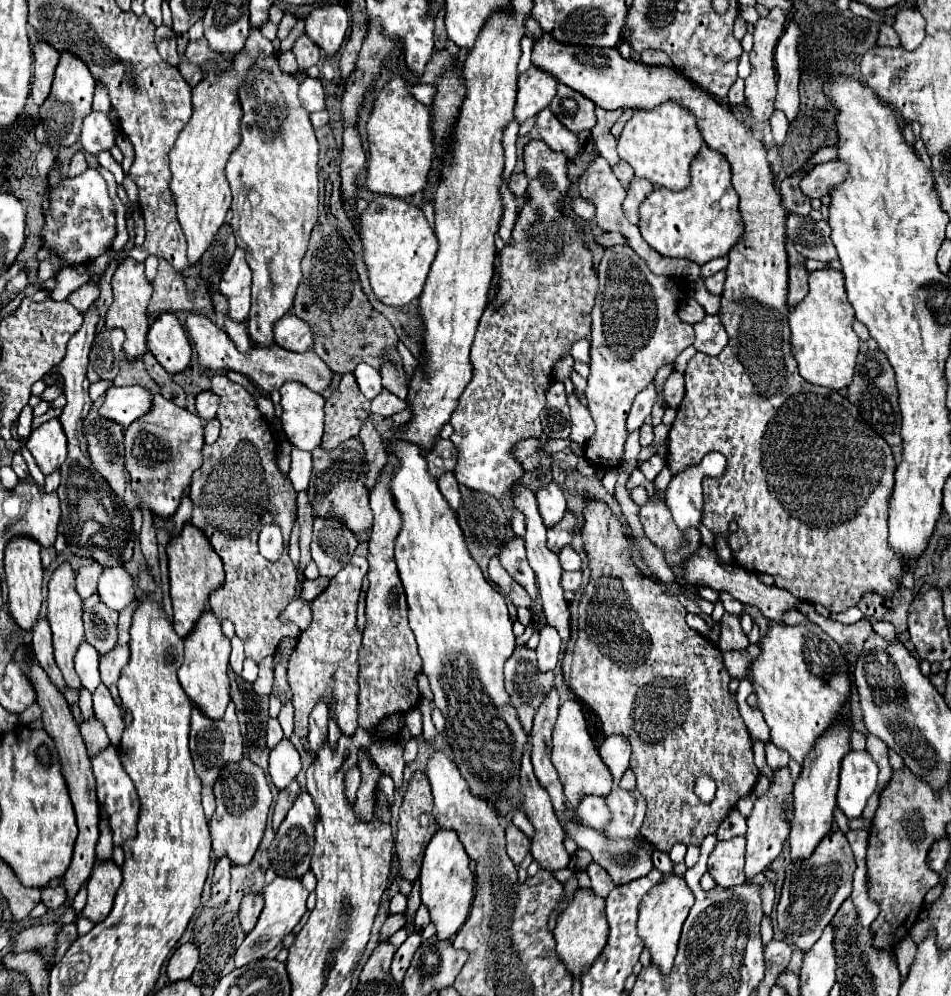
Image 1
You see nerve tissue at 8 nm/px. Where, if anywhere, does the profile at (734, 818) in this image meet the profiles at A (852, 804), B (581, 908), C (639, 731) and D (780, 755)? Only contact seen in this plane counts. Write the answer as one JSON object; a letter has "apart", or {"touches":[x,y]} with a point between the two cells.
{"A":"apart","B":"apart","C":{"touches":[722,819]},"D":"apart"}

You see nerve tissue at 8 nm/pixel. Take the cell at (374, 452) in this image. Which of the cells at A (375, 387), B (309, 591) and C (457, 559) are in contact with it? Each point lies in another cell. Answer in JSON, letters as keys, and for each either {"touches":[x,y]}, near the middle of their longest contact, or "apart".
{"A":"apart","B":"apart","C":{"touches":[383,447]}}

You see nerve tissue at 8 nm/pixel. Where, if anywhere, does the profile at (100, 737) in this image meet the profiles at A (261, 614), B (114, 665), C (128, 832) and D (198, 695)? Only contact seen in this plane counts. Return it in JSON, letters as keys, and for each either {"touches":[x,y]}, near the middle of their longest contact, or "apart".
{"A":"apart","B":"apart","C":{"touches":[100,750]},"D":"apart"}

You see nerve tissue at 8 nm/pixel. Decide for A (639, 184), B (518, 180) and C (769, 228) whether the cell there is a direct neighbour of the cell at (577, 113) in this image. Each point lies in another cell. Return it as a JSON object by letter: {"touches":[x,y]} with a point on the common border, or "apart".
{"A":"apart","B":"apart","C":{"touches":[578,92]}}

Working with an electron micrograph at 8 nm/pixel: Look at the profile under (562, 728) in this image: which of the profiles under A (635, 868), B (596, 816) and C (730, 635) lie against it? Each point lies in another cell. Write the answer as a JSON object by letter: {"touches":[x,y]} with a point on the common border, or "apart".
{"A":{"touches":[575,822]},"B":{"touches":[580,804]},"C":"apart"}

